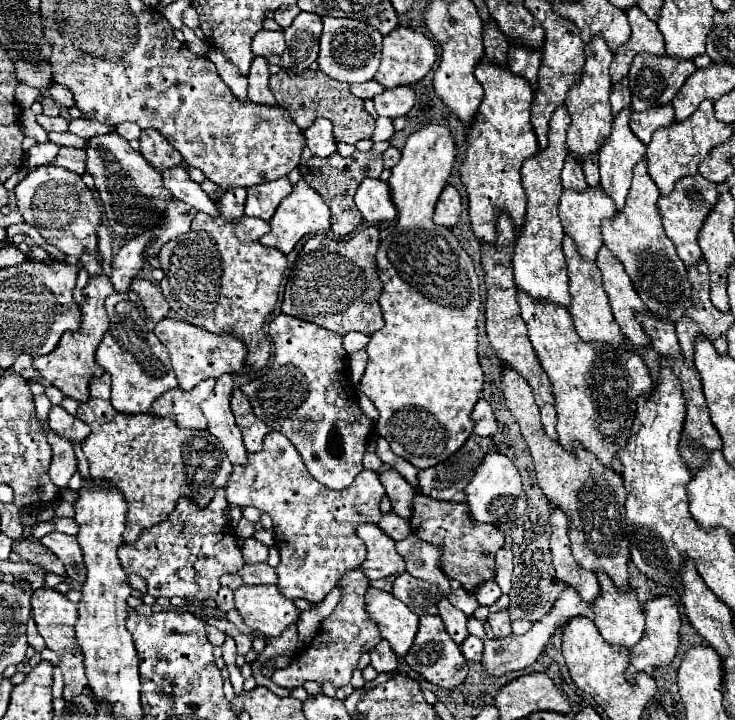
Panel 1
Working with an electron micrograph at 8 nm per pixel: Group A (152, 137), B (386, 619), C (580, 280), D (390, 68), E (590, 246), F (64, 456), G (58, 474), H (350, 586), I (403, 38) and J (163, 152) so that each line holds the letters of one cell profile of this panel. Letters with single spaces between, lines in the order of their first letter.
A J
B
C
D I
E
F G
H

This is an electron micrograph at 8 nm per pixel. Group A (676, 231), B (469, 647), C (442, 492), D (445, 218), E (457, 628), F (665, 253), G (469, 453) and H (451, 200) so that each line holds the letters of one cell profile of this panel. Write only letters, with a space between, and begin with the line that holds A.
A
B
C G
D H
E
F

